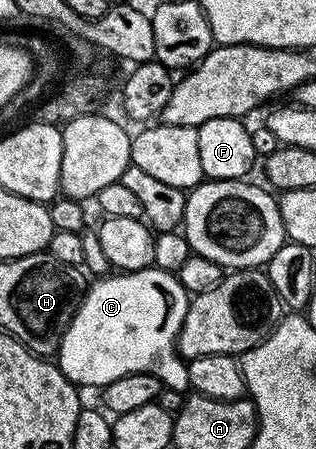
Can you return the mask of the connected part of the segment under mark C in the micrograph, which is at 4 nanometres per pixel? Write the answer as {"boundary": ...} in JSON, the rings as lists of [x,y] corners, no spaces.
{"boundary":[[[151,267],[135,273],[119,272],[117,275],[102,275],[98,281],[87,288],[78,303],[74,317],[62,333],[62,344],[56,354],[56,364],[69,381],[75,386],[97,385],[103,387],[121,376],[133,373],[153,372],[163,386],[185,394],[188,389],[186,369],[187,362],[176,352],[178,333],[182,330],[188,294],[173,273]]]}

